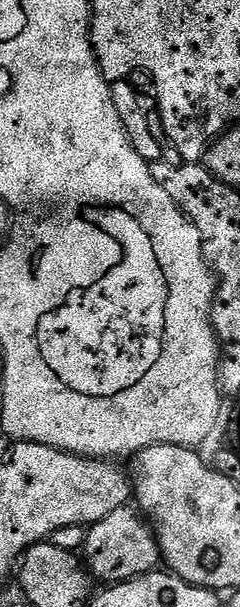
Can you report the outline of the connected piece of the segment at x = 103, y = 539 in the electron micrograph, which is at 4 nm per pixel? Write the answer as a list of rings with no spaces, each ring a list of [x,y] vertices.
[[[129,505],[104,516],[104,520],[95,522],[86,531],[84,566],[102,584],[127,582],[129,578],[157,571],[158,562],[160,566],[158,540],[154,537],[153,529],[148,525],[147,519]]]

